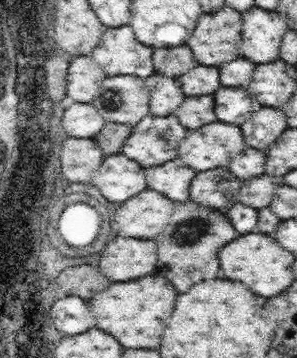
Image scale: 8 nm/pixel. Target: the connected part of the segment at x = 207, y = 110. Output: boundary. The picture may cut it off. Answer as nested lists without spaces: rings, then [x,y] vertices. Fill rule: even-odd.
[[[213,94],[186,96],[173,113],[185,128],[192,130],[218,120],[214,111]]]

